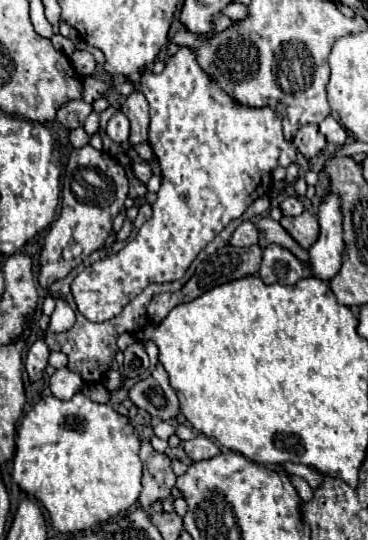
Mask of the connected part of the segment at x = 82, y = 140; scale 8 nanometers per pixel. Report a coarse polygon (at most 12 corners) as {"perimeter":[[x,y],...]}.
{"perimeter":[[84,128],[70,130],[70,142],[74,148],[86,146],[90,136]]}

